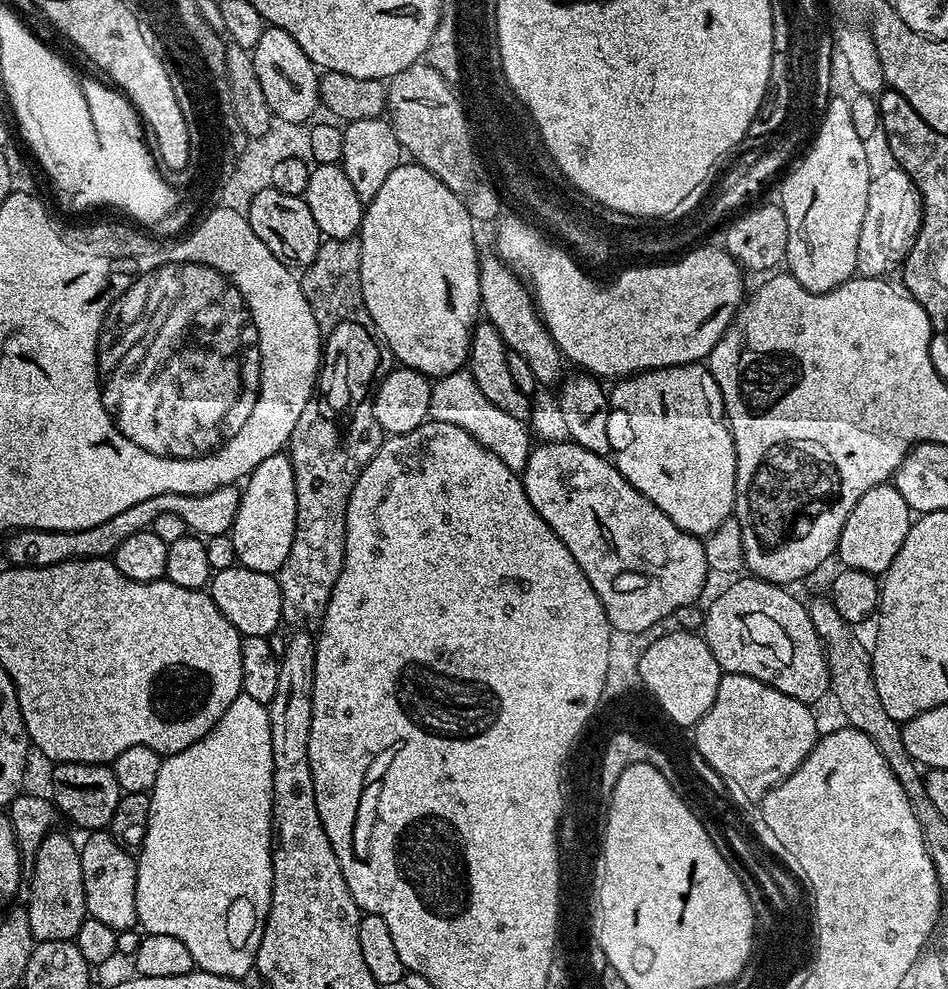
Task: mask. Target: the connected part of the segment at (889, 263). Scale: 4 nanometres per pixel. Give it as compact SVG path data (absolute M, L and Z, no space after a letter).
M896 167L885 175L872 178L866 198L866 214L862 218L862 234L858 236L858 262L860 276L884 278L901 267L914 246L922 223L922 197L920 189L908 175Z

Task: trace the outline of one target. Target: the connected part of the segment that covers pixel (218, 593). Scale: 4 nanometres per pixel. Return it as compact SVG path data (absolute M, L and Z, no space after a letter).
M239 562L234 566L230 566L221 572L213 572L210 581L210 595L214 606L218 606L218 610L222 610L222 614L226 618L226 622L230 622L230 626L237 628L241 637L246 636L267 636L273 635L272 631L276 627L281 627L284 619L284 611L282 610L282 590L280 589L280 581L273 573L259 572L258 570L250 570L242 567Z

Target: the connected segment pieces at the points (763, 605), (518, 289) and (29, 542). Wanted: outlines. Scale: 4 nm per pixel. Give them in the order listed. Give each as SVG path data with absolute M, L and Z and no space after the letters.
M747 578L748 580L736 580L712 605L707 605L704 614L704 627L702 635L704 641L710 646L710 654L714 654L714 658L718 662L721 673L727 674L733 672L734 674L742 674L746 678L758 678L758 682L766 682L766 686L774 686L774 690L782 690L782 694L790 694L790 698L794 698L798 702L807 704L809 706L815 705L815 700L820 700L830 692L829 676L828 676L828 662L827 654L824 651L824 644L815 632L814 624L811 621L805 601L800 601L798 597L791 596L787 587L779 584L771 584L768 580L757 580L755 578Z
M481 251L478 256L480 262L480 306L482 316L487 323L492 324L498 334L502 334L504 345L509 352L522 354L534 370L537 385L559 385L562 380L560 370L564 366L560 349L557 348L554 338L548 333L536 310L535 299L525 281L521 280L495 251Z
M227 484L221 488L210 490L206 494L191 496L190 494L158 494L154 498L146 498L146 502L138 502L138 506L130 506L130 510L122 510L122 514L114 514L114 518L106 518L106 522L98 522L98 526L90 526L77 532L33 532L20 530L9 535L4 544L4 556L12 566L41 568L52 566L67 560L90 560L108 558L135 532L151 529L154 518L158 514L178 514L182 522L186 522L189 533L201 538L223 536L231 533L232 523L238 514L240 505L239 487Z

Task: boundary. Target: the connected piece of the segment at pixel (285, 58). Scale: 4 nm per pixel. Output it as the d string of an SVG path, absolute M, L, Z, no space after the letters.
M269 25L250 53L271 113L279 120L294 124L311 121L314 110L320 106L318 70L293 36L280 27Z

